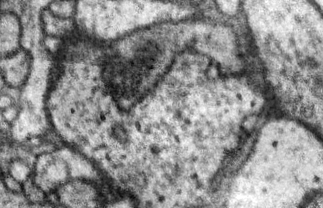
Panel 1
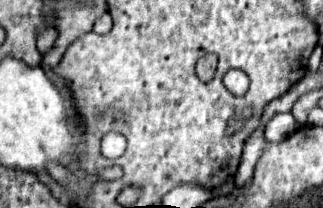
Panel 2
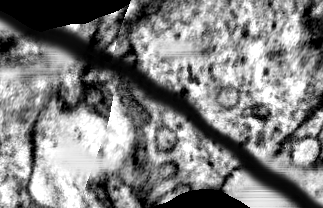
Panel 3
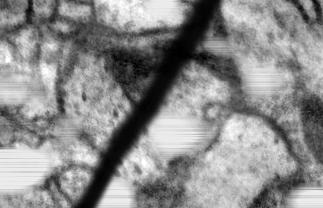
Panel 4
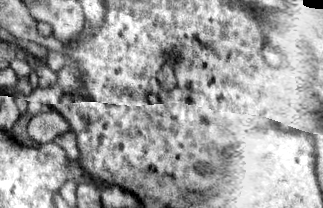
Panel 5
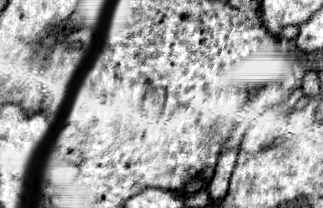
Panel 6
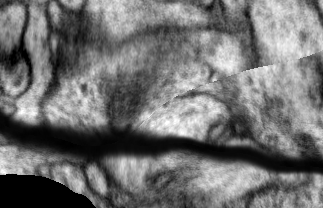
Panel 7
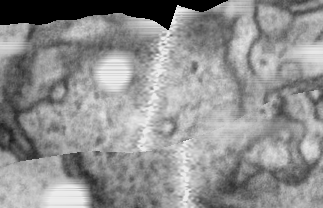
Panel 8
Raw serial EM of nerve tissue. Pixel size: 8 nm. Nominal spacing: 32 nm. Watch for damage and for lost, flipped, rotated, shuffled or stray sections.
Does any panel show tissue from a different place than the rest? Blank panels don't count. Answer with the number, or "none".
none

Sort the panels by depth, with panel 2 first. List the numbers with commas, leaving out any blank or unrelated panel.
2, 6, 3, 5, 8, 7, 1, 4

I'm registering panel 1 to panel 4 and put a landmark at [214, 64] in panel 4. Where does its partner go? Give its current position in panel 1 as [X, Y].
[249, 79]

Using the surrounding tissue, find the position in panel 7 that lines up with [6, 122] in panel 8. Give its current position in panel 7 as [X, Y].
[237, 113]

